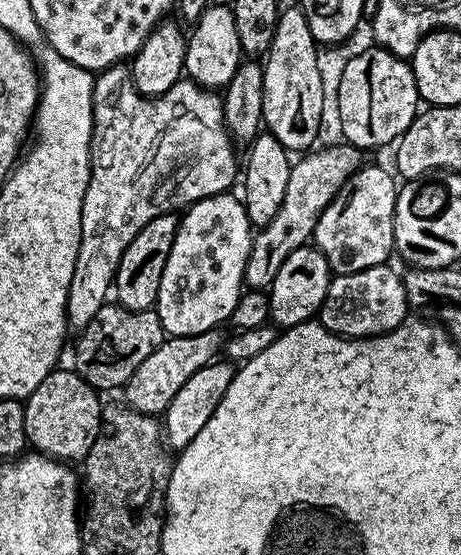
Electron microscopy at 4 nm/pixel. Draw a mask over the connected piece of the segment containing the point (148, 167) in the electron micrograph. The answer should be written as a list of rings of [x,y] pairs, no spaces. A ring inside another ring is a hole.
[[[115,65],[97,72],[92,93],[94,132],[90,146],[90,180],[80,217],[80,249],[66,302],[66,322],[71,328],[86,327],[98,310],[106,306],[120,257],[124,257],[124,249],[132,245],[132,237],[136,237],[148,221],[233,188],[230,186],[237,175],[239,178],[240,163],[234,160],[235,144],[226,129],[222,103],[221,94],[199,87],[189,77],[179,79],[172,89],[168,89],[168,93],[147,97],[136,89],[129,66]]]

